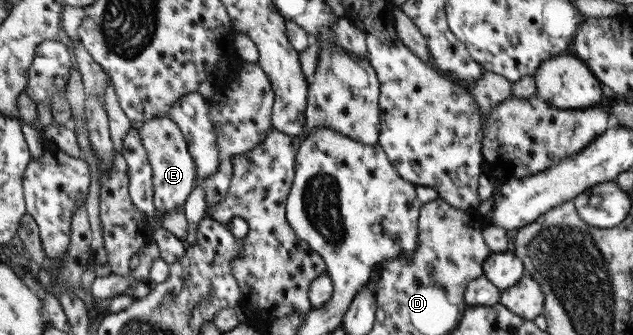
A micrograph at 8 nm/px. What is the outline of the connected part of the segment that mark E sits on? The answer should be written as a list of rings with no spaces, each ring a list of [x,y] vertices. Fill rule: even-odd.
[[[156,117],[149,121],[133,123],[147,154],[152,169],[153,205],[162,214],[184,204],[186,195],[193,189],[195,168],[179,128],[168,117]]]

